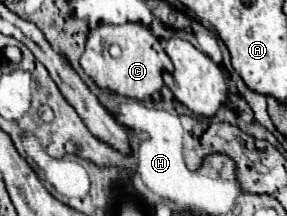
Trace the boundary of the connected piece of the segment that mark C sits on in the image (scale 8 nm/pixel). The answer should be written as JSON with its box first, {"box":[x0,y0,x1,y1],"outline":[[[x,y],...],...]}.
{"box":[80,22,174,100],"outline":[[[128,22],[122,26],[100,24],[88,36],[86,52],[80,58],[80,66],[98,88],[134,100],[146,100],[158,94],[164,88],[162,76],[166,72],[174,72],[172,62],[162,48],[162,42],[144,24],[138,22]]]}

